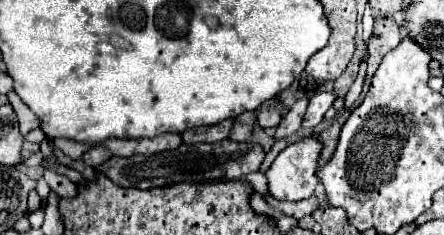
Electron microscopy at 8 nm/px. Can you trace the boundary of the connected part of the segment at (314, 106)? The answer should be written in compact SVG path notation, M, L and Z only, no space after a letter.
M321 92L317 96L313 96L309 100L309 106L307 106L307 112L305 112L305 118L303 118L303 130L313 130L321 120L323 120L323 114L331 108L335 100L335 94L333 92Z

